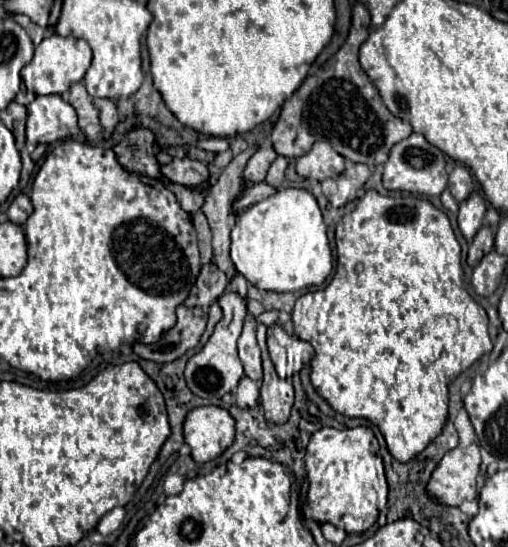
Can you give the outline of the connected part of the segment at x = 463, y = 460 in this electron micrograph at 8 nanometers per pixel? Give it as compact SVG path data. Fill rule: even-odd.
M477 443L469 447L455 447L443 455L427 483L427 495L441 503L459 507L463 501L477 497L477 475L481 455Z

